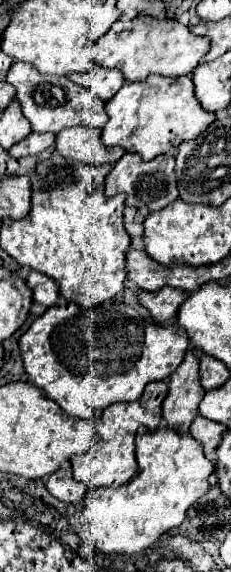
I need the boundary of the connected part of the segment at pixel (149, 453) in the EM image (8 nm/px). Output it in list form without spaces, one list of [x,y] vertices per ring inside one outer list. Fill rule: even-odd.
[[[139,430],[137,438],[137,464],[145,466],[133,480],[119,488],[97,488],[91,490],[84,498],[83,510],[79,519],[77,535],[85,546],[93,546],[95,550],[101,550],[103,554],[139,554],[145,548],[153,546],[161,534],[171,530],[173,526],[179,526],[187,510],[209,490],[209,474],[213,472],[213,462],[203,458],[201,444],[191,436],[177,436],[173,430]]]

